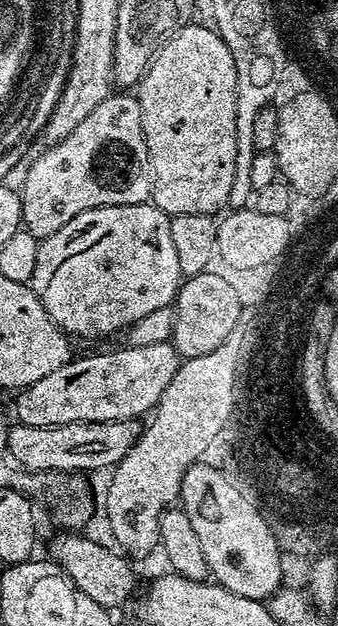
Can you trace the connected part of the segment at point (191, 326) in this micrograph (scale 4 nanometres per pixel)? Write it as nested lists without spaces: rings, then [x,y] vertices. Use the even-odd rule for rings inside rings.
[[[205,273],[194,274],[192,278],[186,279],[180,285],[179,293],[175,295],[173,303],[175,323],[171,342],[180,359],[205,356],[206,353],[212,352],[221,345],[231,333],[237,330],[238,317],[244,307],[241,292],[228,282],[220,281],[217,275],[210,277]]]

